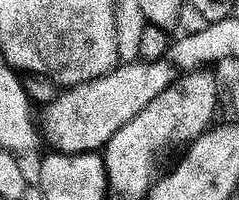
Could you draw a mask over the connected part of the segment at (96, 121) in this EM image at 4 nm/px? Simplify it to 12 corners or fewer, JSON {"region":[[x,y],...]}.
{"region":[[202,29],[165,61],[71,86],[43,108],[55,152],[101,152],[178,80],[201,70]]}

